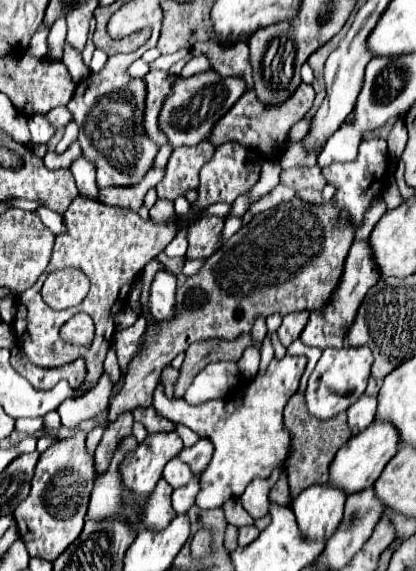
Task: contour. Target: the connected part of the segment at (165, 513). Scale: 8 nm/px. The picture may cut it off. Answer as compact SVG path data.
M160 479L154 493L150 495L150 501L146 503L146 511L144 511L142 521L138 523L140 525L138 529L144 529L144 527L162 529L170 523L170 519L174 519L176 513L172 509L170 495L172 495L172 487L164 479Z

